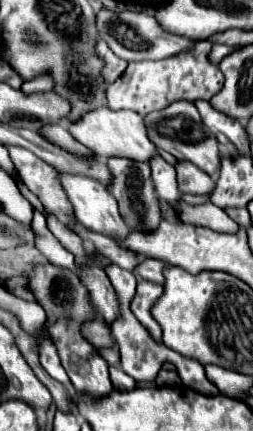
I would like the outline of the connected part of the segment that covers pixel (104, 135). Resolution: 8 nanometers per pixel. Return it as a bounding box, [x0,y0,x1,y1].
[69,107,157,163]

